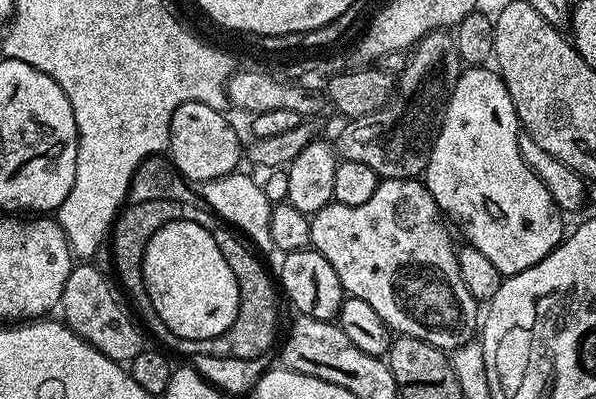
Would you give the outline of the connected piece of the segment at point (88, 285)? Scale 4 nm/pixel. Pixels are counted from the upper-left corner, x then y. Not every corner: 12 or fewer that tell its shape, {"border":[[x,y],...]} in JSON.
{"border":[[73,264],[58,313],[112,361],[130,363],[145,334],[109,275]]}

